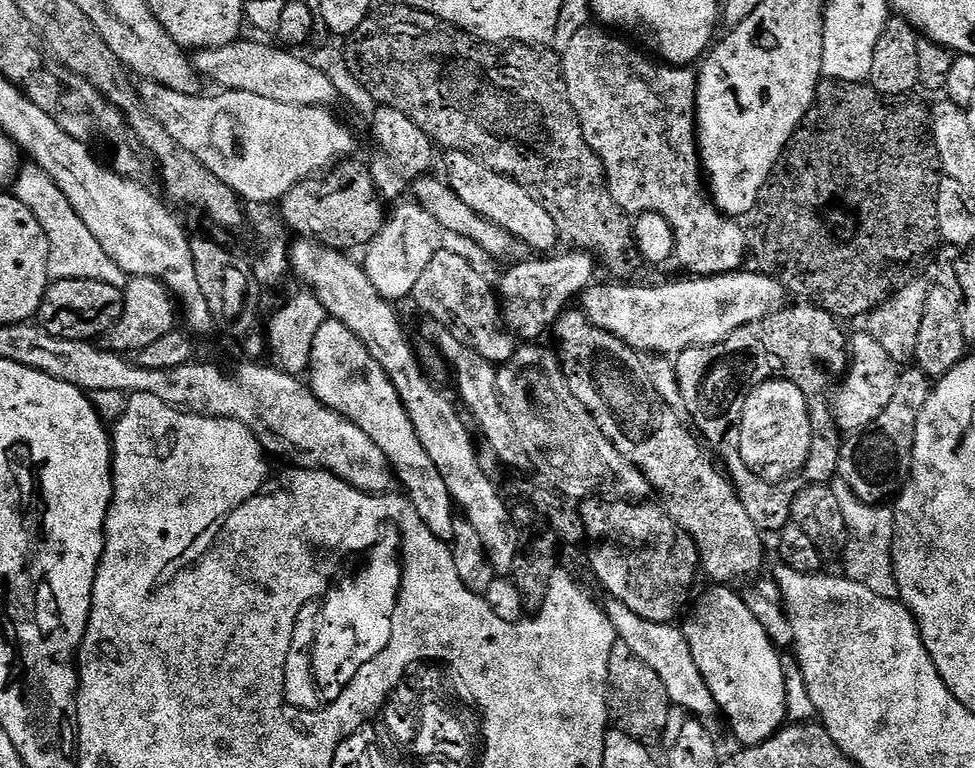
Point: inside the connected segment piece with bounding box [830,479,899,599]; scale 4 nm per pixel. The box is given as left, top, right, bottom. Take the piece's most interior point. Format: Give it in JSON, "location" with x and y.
{"location":[866,550]}

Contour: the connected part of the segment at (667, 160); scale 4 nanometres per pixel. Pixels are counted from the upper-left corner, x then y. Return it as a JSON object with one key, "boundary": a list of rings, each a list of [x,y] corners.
{"boundary":[[[595,27],[578,29],[565,42],[559,55],[565,62],[566,85],[571,93],[576,123],[580,125],[586,146],[600,160],[600,167],[604,169],[604,186],[610,198],[629,217],[652,213],[660,217],[669,229],[672,227],[674,256],[684,263],[688,271],[685,273],[700,278],[705,274],[723,276],[739,271],[746,260],[743,231],[735,219],[727,218],[715,207],[704,208],[703,202],[696,197],[692,168],[684,157],[684,135],[694,124],[697,73],[688,66],[669,66],[655,59],[652,61],[638,49],[631,48],[627,39],[603,27]]]}

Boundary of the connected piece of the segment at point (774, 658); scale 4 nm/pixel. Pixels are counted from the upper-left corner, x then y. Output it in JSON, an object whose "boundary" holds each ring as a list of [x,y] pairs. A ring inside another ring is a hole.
{"boundary":[[[712,586],[712,589],[706,591],[704,594],[700,595],[697,599],[696,597],[691,601],[685,616],[683,617],[684,624],[680,626],[680,636],[683,640],[683,643],[688,646],[687,653],[692,661],[695,671],[697,675],[701,678],[704,686],[707,686],[711,696],[714,698],[715,702],[718,704],[719,708],[722,710],[725,718],[728,720],[733,734],[736,736],[737,740],[743,747],[752,747],[754,745],[761,744],[762,742],[768,740],[773,736],[774,733],[778,732],[780,728],[783,727],[785,723],[784,716],[786,714],[786,682],[784,680],[784,670],[782,668],[782,662],[774,650],[775,645],[769,631],[760,627],[756,621],[752,619],[744,611],[743,603],[738,600],[734,593],[731,592],[733,590],[728,586]]]}

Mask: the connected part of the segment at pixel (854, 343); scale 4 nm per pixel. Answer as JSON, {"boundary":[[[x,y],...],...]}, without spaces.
{"boundary":[[[864,330],[858,332],[856,337],[851,337],[847,372],[839,381],[835,389],[836,397],[832,400],[832,416],[844,434],[862,431],[870,426],[870,422],[874,422],[874,418],[878,418],[878,414],[882,414],[882,410],[886,410],[898,379],[897,365],[886,352]]]}

